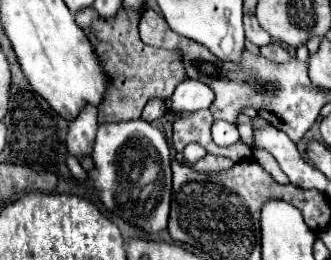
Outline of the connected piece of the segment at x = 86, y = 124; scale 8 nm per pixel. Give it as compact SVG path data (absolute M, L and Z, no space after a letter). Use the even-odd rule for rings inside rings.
M84 105L80 111L80 117L76 121L68 121L68 135L66 135L66 147L72 155L80 157L84 153L92 153L92 143L96 135L96 107Z

